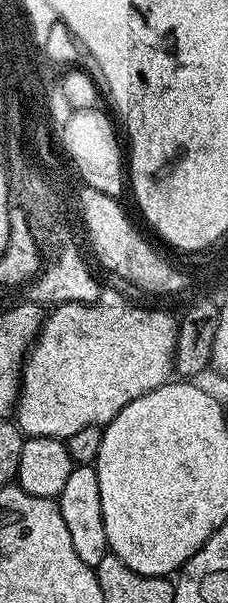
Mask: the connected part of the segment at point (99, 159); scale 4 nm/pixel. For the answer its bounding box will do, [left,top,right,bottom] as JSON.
[60,110,128,198]

